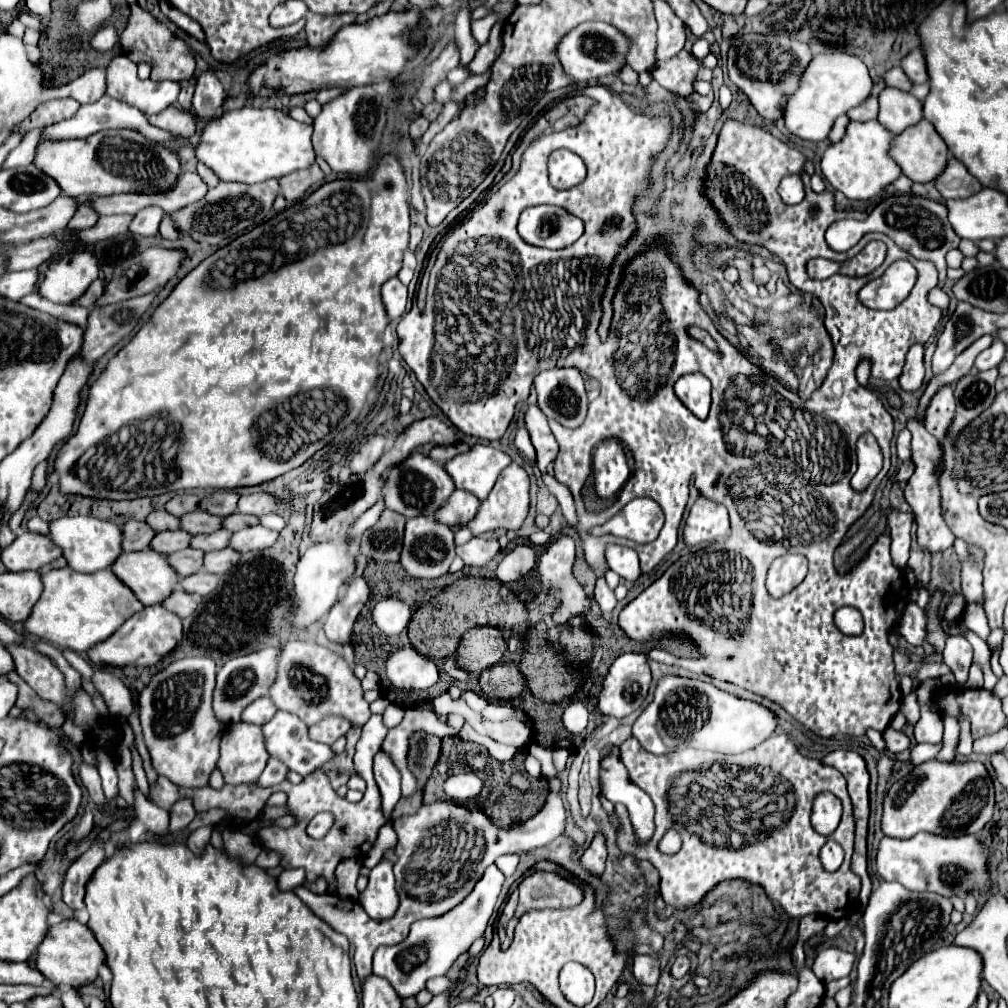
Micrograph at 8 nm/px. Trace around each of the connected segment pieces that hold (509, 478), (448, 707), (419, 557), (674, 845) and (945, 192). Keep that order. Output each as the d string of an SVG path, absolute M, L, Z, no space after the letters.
M511 462L503 474L497 478L491 494L481 502L477 514L473 516L473 520L465 522L465 524L457 524L451 526L453 532L457 532L459 528L469 528L473 532L473 536L479 536L483 532L489 530L497 530L497 528L507 528L507 530L519 530L523 520L527 518L527 510L529 510L529 476L527 472L517 464Z
M448 692L441 694L432 700L435 710L441 714L455 713L461 715L467 722L467 725L474 731L474 738L488 750L489 755L500 762L505 762L513 758L515 753L523 749L532 738L532 728L528 720L522 714L519 714L511 719L503 720L499 724L493 724L490 721L483 721L480 712L469 708L466 702L460 697L454 700Z
M429 516L411 518L405 524L405 538L403 538L403 550L399 564L411 578L439 578L449 572L449 566L455 558L455 544L453 544L453 532L449 526L435 522Z
M669 828L665 832L665 836L661 838L661 842L659 842L659 852L663 852L663 854L675 854L679 848L681 848L681 836L673 828Z
M949 156L945 170L933 180L933 184L943 198L967 198L969 194L977 194L979 188L983 188L979 180L967 172L963 162L953 156Z

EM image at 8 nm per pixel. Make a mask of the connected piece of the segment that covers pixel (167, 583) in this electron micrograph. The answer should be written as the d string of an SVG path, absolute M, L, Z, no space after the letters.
M141 550L141 552L123 552L119 558L109 566L109 570L127 586L133 590L137 600L143 606L153 606L159 604L167 594L171 594L173 586L179 582L179 576L171 566L167 566L167 560L163 554L155 554L153 550Z

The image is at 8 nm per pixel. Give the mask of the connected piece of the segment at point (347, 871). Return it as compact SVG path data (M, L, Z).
M351 858L351 860L339 862L339 866L335 868L337 894L339 894L341 898L357 898L357 896L359 896L355 884L357 884L361 866L363 866L363 864L361 864L359 858Z

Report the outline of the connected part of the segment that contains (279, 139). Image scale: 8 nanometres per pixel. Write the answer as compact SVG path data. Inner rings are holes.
M275 108L229 110L203 126L195 158L211 168L221 182L257 184L311 166L315 162L311 132L309 124L301 124Z

